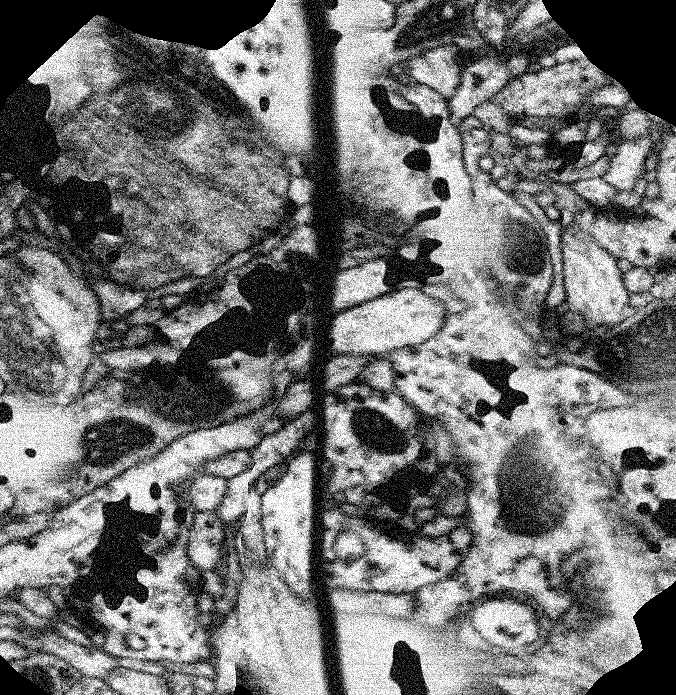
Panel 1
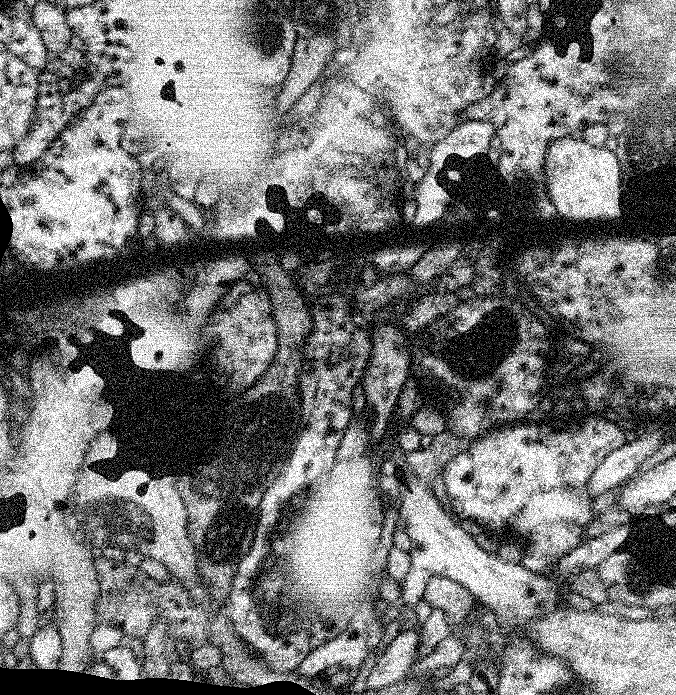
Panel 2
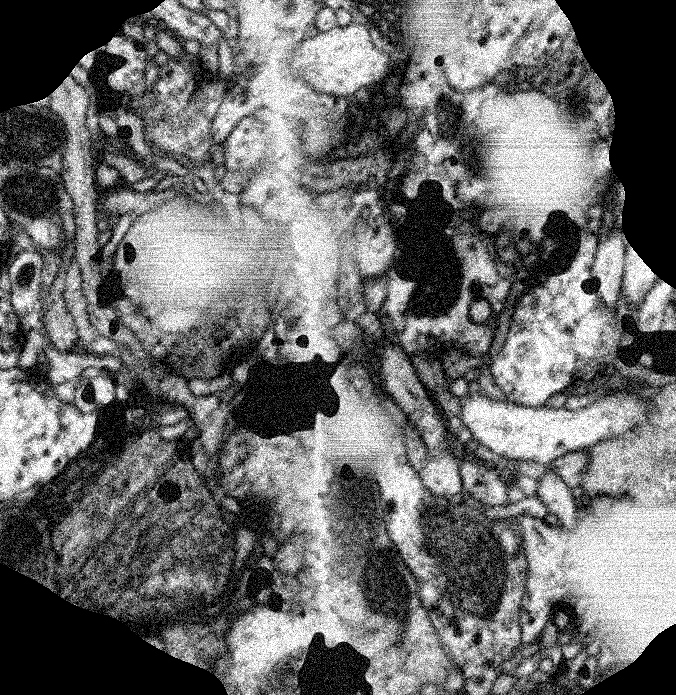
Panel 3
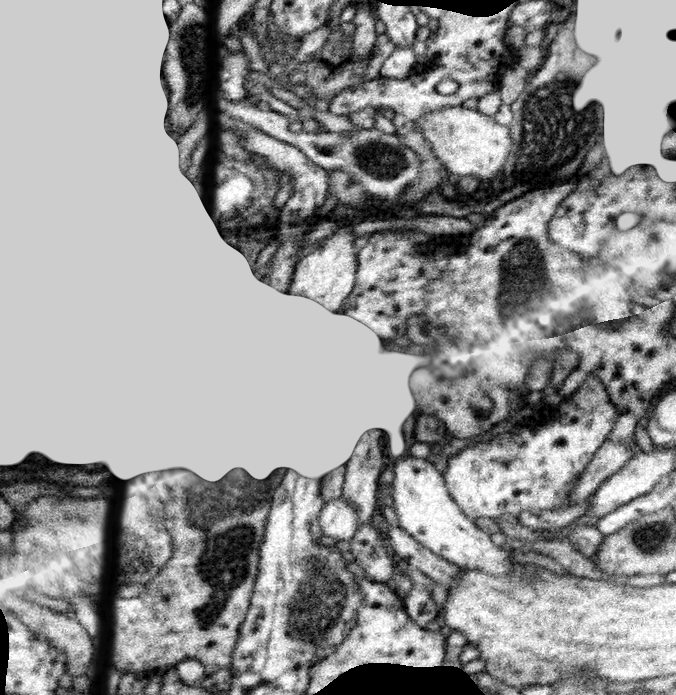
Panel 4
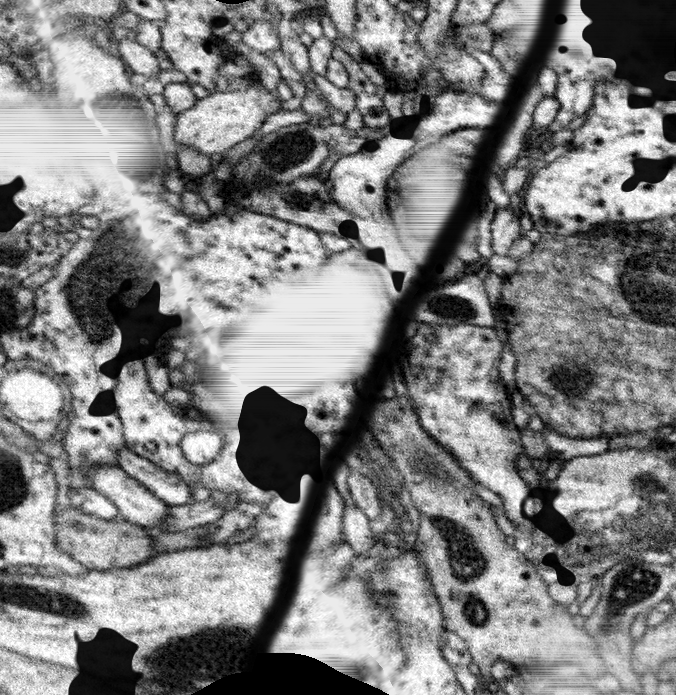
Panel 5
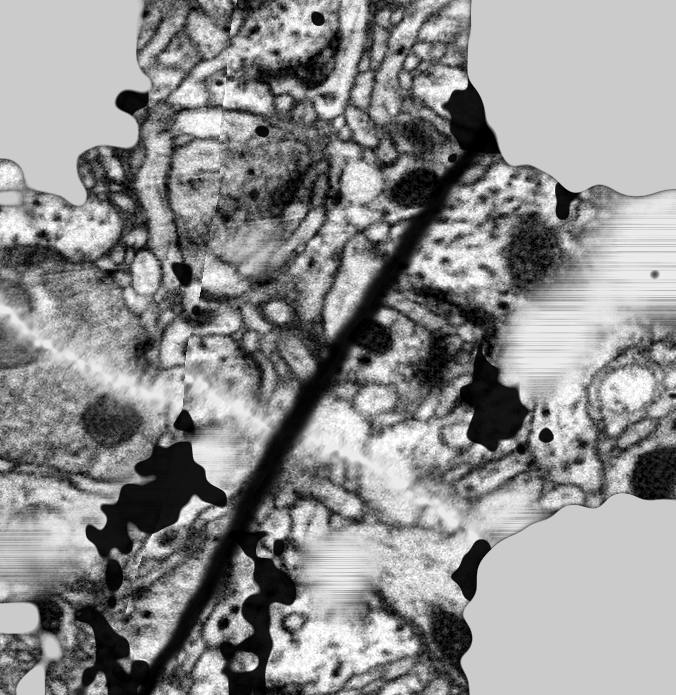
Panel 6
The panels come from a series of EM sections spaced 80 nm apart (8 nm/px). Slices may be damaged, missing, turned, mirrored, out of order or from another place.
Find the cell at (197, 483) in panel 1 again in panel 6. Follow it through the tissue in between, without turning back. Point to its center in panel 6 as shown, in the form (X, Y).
(275, 534)

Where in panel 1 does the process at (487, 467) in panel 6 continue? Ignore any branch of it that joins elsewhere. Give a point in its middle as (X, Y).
(397, 606)

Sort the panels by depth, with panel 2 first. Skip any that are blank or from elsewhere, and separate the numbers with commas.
2, 3, 4, 1, 5, 6

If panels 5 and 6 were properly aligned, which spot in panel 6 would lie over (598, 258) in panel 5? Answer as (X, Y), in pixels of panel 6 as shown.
(49, 291)

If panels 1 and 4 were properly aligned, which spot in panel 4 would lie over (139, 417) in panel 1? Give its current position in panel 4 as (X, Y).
(226, 521)

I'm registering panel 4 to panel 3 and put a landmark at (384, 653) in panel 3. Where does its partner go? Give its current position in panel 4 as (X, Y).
(183, 610)

